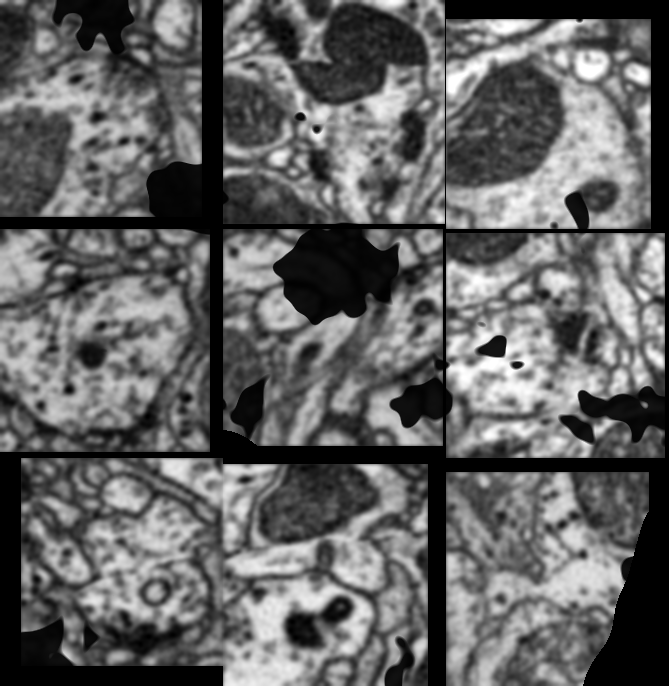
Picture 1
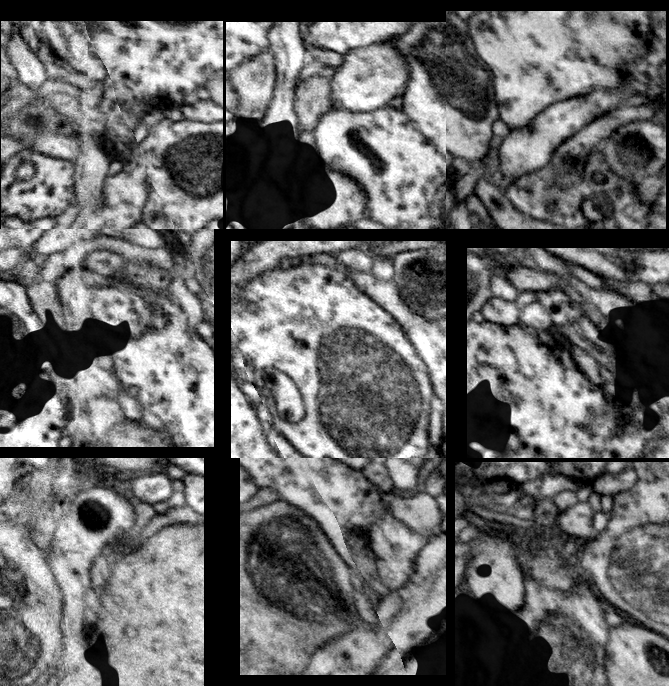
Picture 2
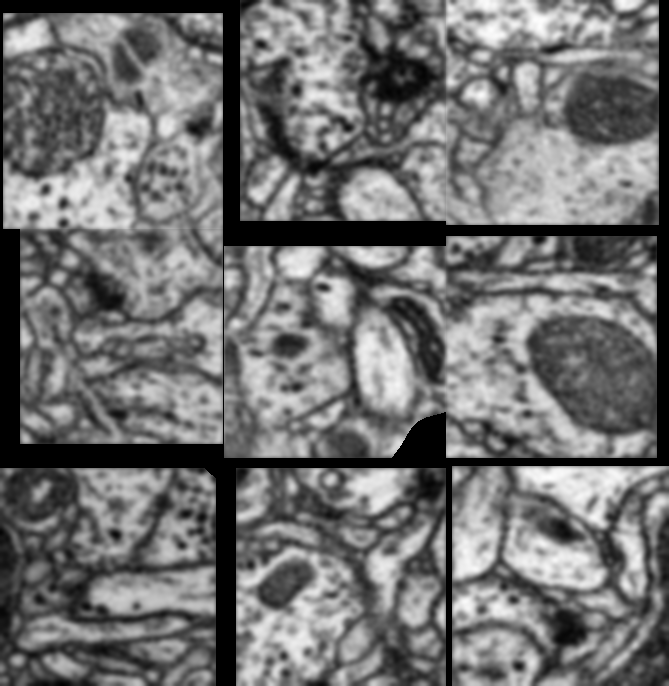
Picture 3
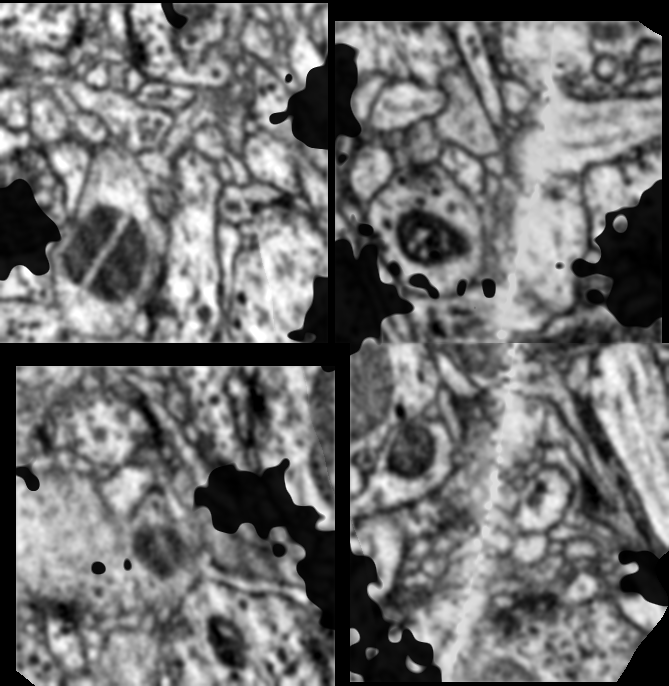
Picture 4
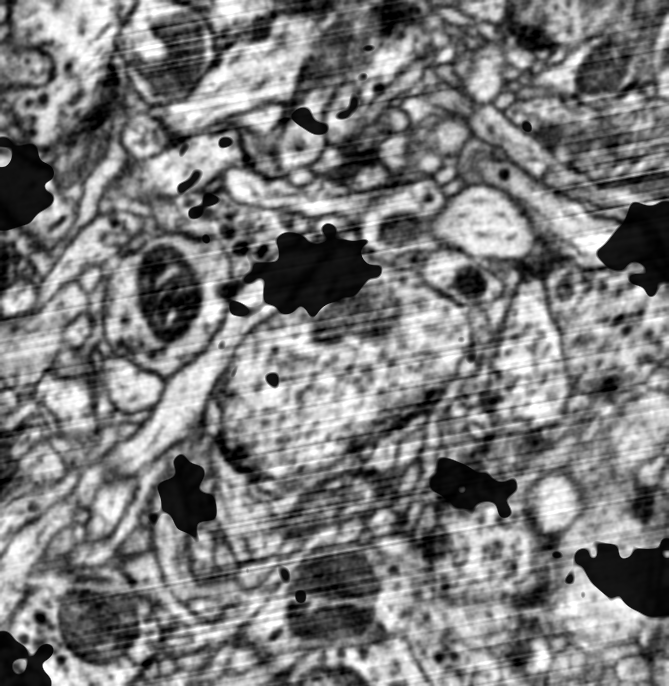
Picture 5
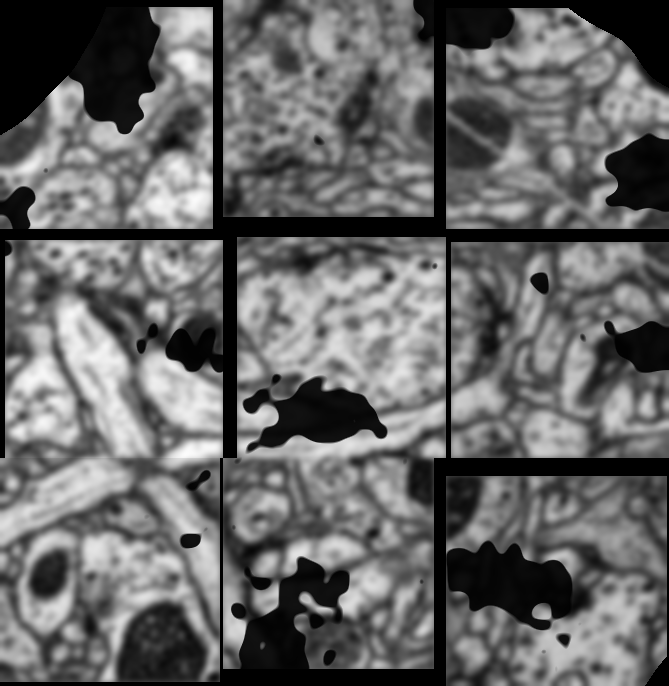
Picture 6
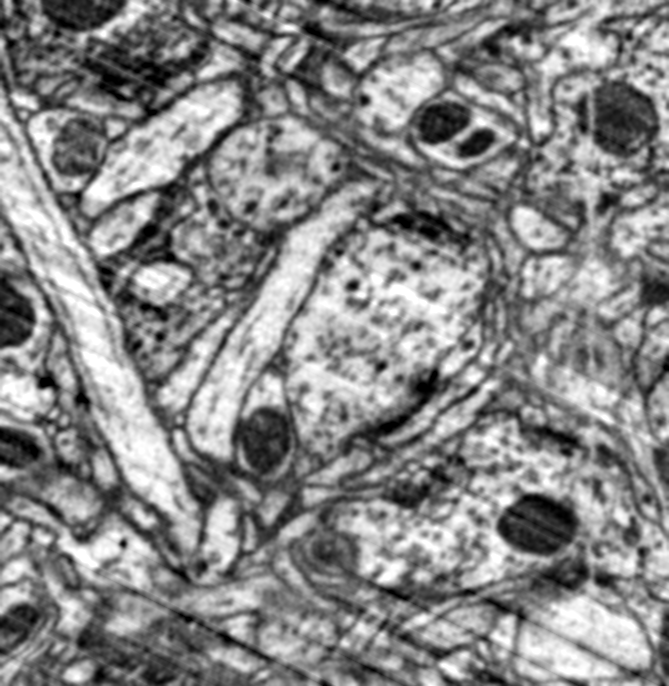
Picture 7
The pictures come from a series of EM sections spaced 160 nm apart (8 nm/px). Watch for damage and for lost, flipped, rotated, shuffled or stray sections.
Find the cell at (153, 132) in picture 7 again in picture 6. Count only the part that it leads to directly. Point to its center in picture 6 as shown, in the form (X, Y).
(351, 597)

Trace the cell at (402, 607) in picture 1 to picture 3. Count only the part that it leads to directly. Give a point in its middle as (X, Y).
(420, 592)

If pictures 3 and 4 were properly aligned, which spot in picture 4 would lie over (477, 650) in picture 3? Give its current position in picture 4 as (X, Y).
(429, 217)

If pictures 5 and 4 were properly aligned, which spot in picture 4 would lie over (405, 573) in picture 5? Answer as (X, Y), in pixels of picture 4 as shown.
(94, 328)

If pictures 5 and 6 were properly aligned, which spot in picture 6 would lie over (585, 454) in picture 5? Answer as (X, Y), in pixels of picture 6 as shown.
(168, 124)

